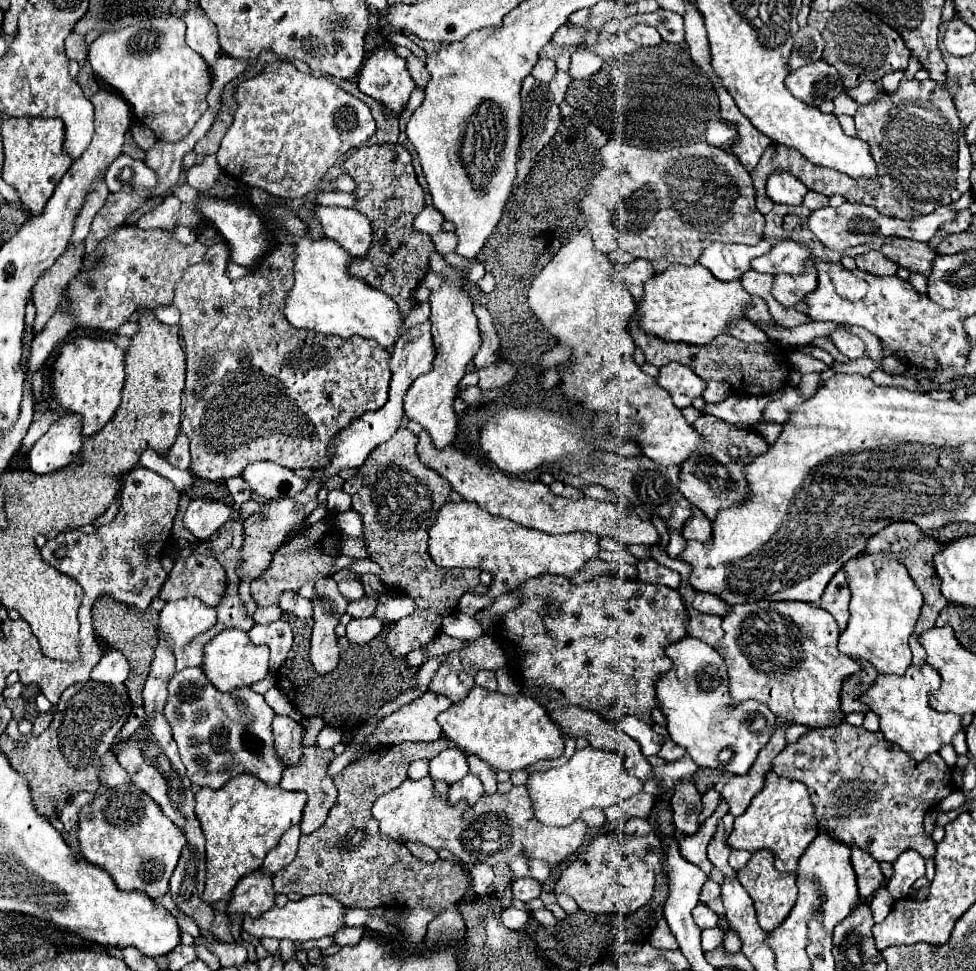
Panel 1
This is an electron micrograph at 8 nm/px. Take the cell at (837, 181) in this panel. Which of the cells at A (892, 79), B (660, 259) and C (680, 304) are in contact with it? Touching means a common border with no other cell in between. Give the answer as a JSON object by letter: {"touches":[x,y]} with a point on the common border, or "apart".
{"A":{"touches":[890,90]},"B":{"touches":[755,195]},"C":"apart"}

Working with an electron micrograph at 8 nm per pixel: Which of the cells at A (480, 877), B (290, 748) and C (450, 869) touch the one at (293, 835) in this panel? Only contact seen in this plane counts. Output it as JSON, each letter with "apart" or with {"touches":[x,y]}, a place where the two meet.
{"A":"apart","B":"apart","C":{"touches":[294,856]}}

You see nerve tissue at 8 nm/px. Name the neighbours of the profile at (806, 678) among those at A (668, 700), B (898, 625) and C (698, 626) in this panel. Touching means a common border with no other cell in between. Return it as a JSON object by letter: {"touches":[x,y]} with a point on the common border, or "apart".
{"A":{"touches":[745,699]},"B":{"touches":[838,648]},"C":{"touches":[721,632]}}

